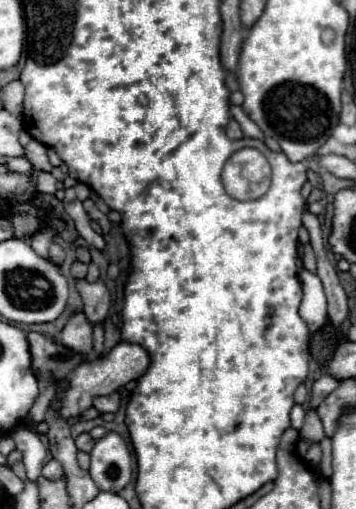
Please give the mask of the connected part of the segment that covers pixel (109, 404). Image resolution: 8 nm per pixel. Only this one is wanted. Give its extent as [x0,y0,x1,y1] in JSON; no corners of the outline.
[94,392,120,412]

